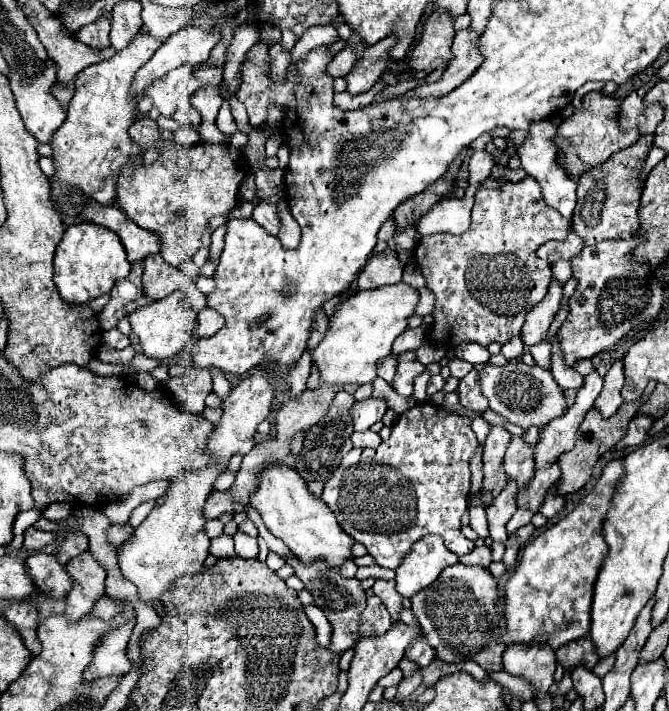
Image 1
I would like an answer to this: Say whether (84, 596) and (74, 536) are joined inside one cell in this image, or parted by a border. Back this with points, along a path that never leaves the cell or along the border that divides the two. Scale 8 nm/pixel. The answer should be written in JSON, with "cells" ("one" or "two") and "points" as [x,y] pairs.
{"cells":"two","points":[[65,566],[71,559],[74,559],[75,557],[81,555],[82,552],[89,550]]}

